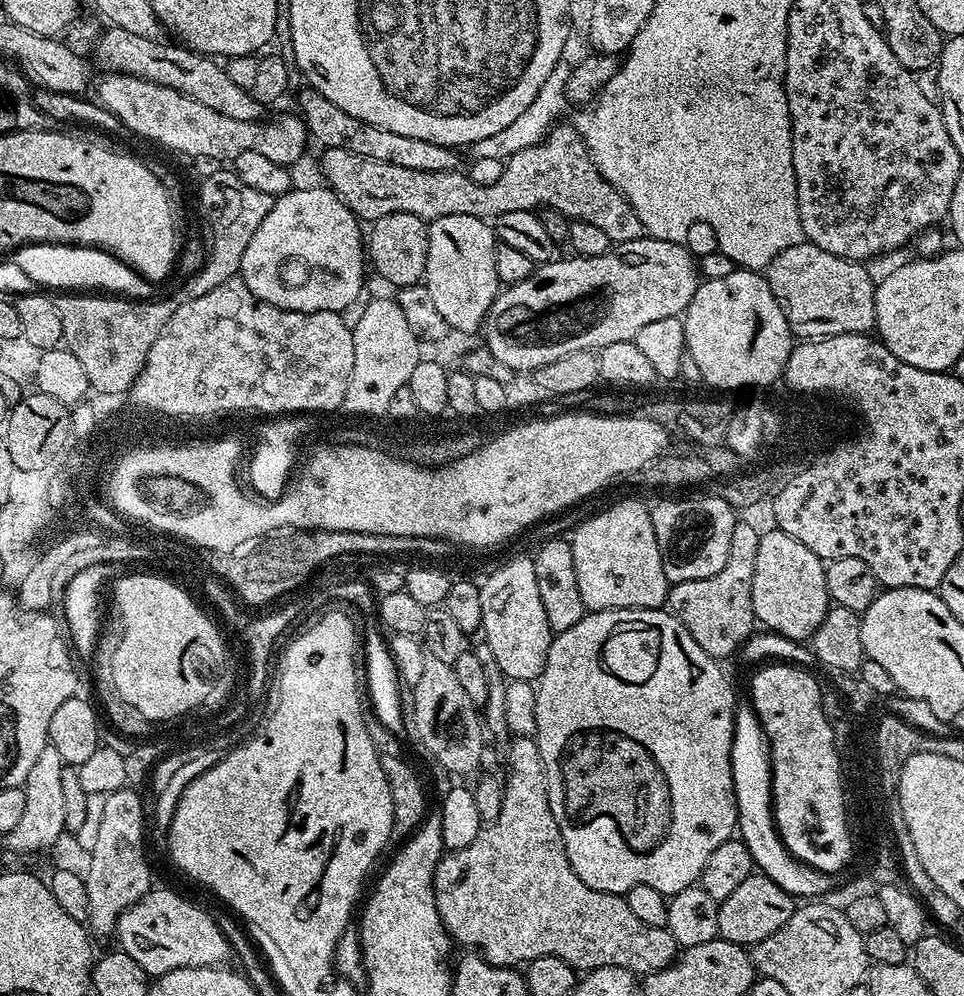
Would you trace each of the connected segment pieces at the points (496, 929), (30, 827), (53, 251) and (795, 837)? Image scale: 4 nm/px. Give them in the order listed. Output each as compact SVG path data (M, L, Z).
M517 736L511 742L513 744L508 748L508 777L503 777L502 780L504 793L502 794L502 810L498 810L498 818L485 823L480 829L478 838L474 838L474 842L470 842L470 846L457 848L441 856L438 866L434 870L434 882L432 883L434 886L434 898L438 906L438 914L442 918L444 929L447 930L449 937L459 947L461 944L464 947L462 949L475 950L490 963L504 968L509 966L524 966L527 965L529 960L542 958L543 956L562 958L571 968L577 970L591 970L593 968L601 968L602 966L614 966L615 968L626 968L633 974L647 974L665 968L667 964L672 963L678 956L678 945L674 937L670 935L667 928L646 926L646 922L641 922L631 912L627 899L623 895L615 892L594 890L590 886L586 886L586 882L582 882L582 878L578 878L578 874L574 874L564 849L562 834L558 830L558 822L550 810L548 783L544 777L542 758L540 757L536 741L530 736Z
M46 747L34 762L30 774L26 774L22 785L26 794L26 811L18 821L18 826L10 830L3 838L12 852L40 852L48 848L59 836L65 835L66 797L62 795L62 770L66 767L62 754L52 747Z
M29 244L17 249L12 260L30 278L33 285L40 288L58 288L57 291L64 292L107 292L116 296L129 299L148 300L154 295L155 285L145 280L141 274L133 271L128 264L122 263L112 253L103 249L90 248L83 245L61 245L61 244Z
M769 662L757 667L753 672L756 673L752 676L752 697L750 697L750 703L756 709L756 716L760 719L760 725L764 727L764 736L768 739L768 750L772 753L772 798L776 814L776 828L780 832L781 838L784 839L784 845L802 862L806 862L823 872L843 873L843 868L852 860L852 839L854 839L854 833L849 828L849 814L847 814L844 808L840 808L840 783L844 780L843 776L841 776L841 749L838 747L838 735L836 736L831 722L828 721L827 714L824 713L824 700L820 697L820 684L811 676L813 674L811 671L797 668L795 664L773 664Z

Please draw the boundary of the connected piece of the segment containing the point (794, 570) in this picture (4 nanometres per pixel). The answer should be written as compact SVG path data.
M779 530L771 531L765 531L758 542L752 609L757 621L767 631L804 642L814 635L818 626L822 626L822 618L826 618L830 607L824 573L826 564L806 550L798 538L790 538L790 534Z

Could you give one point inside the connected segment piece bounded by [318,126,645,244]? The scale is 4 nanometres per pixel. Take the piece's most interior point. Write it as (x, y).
(558, 172)

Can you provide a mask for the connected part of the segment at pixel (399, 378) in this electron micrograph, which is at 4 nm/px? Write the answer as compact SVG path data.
M396 298L372 300L360 312L356 324L351 325L354 338L354 370L346 386L343 411L353 412L356 416L380 418L387 413L387 407L397 393L397 389L408 386L414 366L422 358L422 344L410 330L406 317Z

